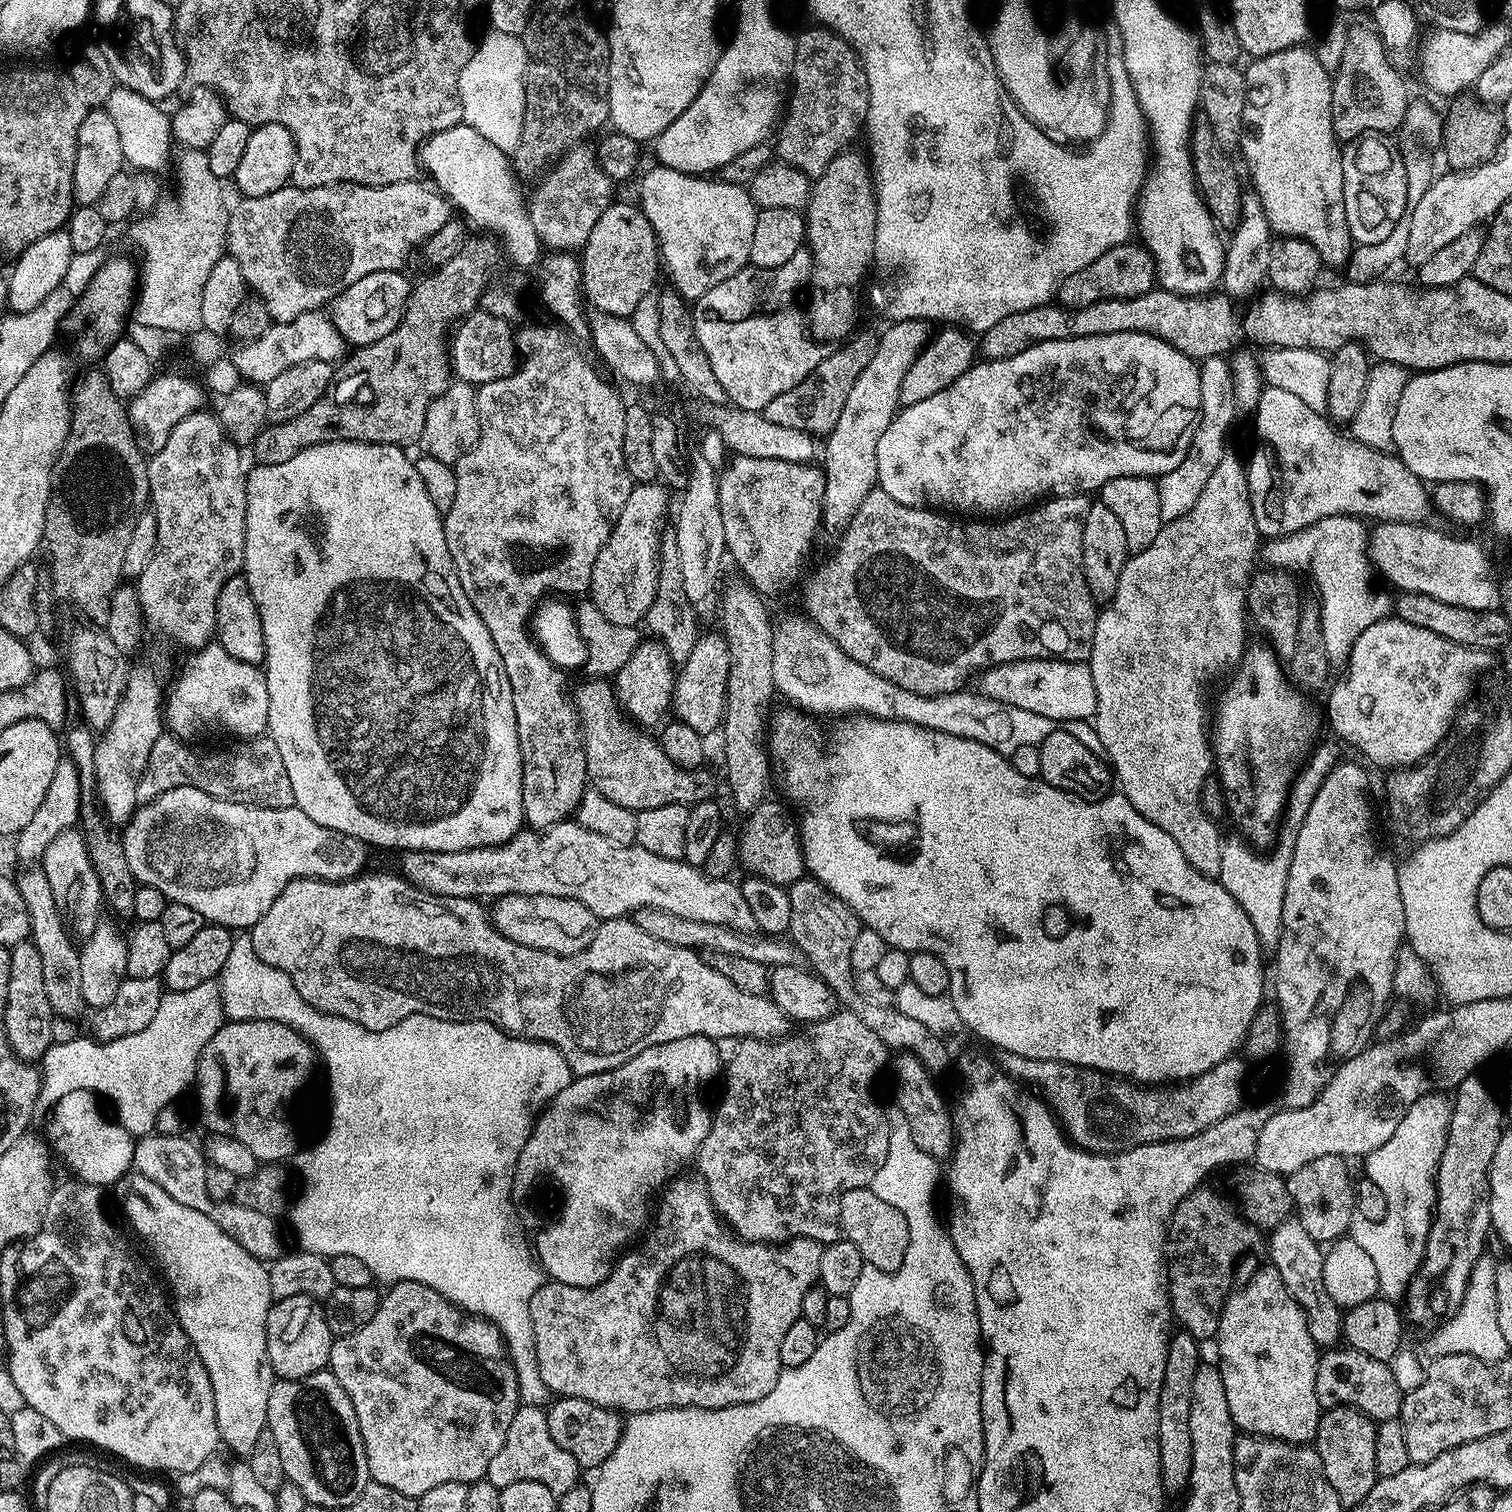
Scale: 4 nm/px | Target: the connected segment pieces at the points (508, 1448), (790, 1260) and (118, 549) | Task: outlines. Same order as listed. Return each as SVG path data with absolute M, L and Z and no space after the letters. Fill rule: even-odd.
M521 1404L510 1421L510 1430L506 1430L502 1450L498 1450L490 1462L486 1479L499 1489L514 1482L538 1482L560 1497L578 1484L580 1475L582 1469L574 1454L566 1454L566 1450L562 1450L562 1446L550 1438L547 1411L538 1404Z
M677 1175L663 1189L665 1192L660 1200L660 1209L657 1212L655 1209L654 1219L646 1235L635 1247L625 1251L617 1259L612 1273L604 1279L604 1283L595 1284L589 1288L575 1288L565 1284L545 1282L530 1298L530 1322L534 1326L534 1350L538 1362L538 1374L549 1393L557 1397L582 1398L603 1408L614 1408L621 1414L631 1414L653 1412L663 1408L732 1408L736 1404L752 1404L758 1398L766 1398L766 1394L774 1390L774 1385L778 1383L782 1371L778 1358L782 1338L790 1325L801 1319L802 1297L806 1295L806 1290L814 1287L820 1279L825 1245L801 1236L783 1244L754 1244L747 1240L733 1238L731 1235L723 1236L726 1228L717 1216L715 1206L712 1205L710 1190L703 1176L684 1175Z
M103 371L84 372L75 377L70 388L72 421L66 442L52 468L52 485L44 519L46 548L52 551L50 571L53 590L61 605L69 604L80 616L85 616L92 626L107 625L110 602L121 587L126 562L126 545L134 534L134 522L149 507L150 478L149 457L140 449L130 426L125 401L114 394Z

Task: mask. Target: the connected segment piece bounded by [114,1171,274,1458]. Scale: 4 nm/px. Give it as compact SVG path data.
M138 1171L121 1177L115 1183L114 1191L120 1195L120 1208L124 1211L129 1226L144 1239L144 1244L152 1251L157 1266L164 1271L169 1284L167 1287L174 1301L176 1320L182 1326L186 1338L190 1338L198 1358L202 1358L206 1374L210 1374L210 1386L214 1390L214 1414L221 1445L237 1452L240 1455L237 1457L246 1458L254 1450L258 1434L268 1428L268 1403L274 1383L274 1373L266 1350L266 1322L274 1297L270 1290L265 1261L252 1257L238 1242L223 1233L221 1227L206 1214L174 1201L161 1186Z

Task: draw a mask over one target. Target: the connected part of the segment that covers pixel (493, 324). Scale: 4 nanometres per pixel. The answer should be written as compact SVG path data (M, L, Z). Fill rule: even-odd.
M487 310L469 312L455 325L450 336L448 359L453 377L457 381L479 386L506 378L518 367L518 353L514 328L507 324L503 315Z

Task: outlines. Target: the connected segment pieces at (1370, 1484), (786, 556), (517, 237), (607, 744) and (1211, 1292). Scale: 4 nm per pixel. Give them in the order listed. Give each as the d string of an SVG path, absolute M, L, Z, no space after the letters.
M1329 1408L1321 1415L1320 1425L1316 1431L1314 1447L1318 1458L1322 1458L1322 1466L1330 1486L1338 1494L1345 1509L1355 1509L1357 1504L1374 1490L1377 1482L1374 1466L1374 1438L1377 1421L1371 1420L1365 1412L1357 1408Z
M733 455L731 459L728 469L719 473L724 547L730 560L748 575L747 583L771 598L799 574L816 531L821 531L824 470L815 463L795 464L778 458Z
M461 122L429 136L418 155L423 171L432 175L431 183L457 213L465 212L460 214L472 219L480 227L477 229L502 237L507 259L509 256L520 268L535 269L539 265L542 245L528 217L526 196L520 193L509 153L498 150L494 142L486 142L478 130Z
M607 679L585 681L577 692L575 689L574 703L580 717L580 734L584 738L588 784L595 791L606 794L610 802L618 802L618 806L626 806L634 813L654 806L691 806L713 799L716 780L707 772L707 767L683 768L670 762L659 739L652 737L651 740L644 733L647 731L629 723L617 701L616 689Z
M1209 1186L1194 1189L1178 1206L1168 1224L1166 1241L1166 1275L1168 1278L1168 1300L1172 1304L1173 1317L1183 1331L1189 1332L1198 1342L1211 1341L1218 1330L1220 1312L1233 1291L1232 1275L1236 1272L1236 1263L1247 1254L1256 1240L1258 1229L1241 1213L1235 1203L1224 1196L1219 1196Z

